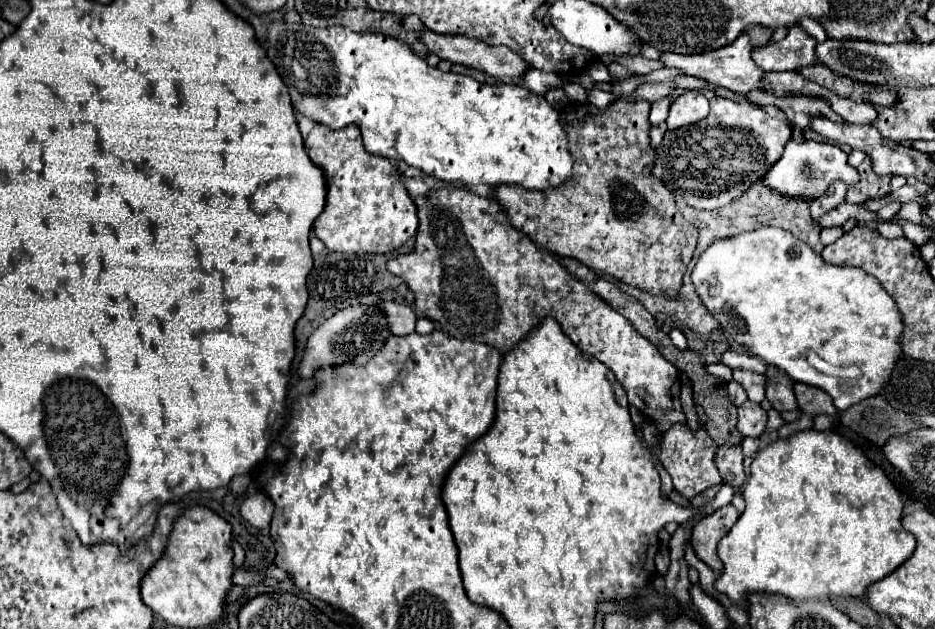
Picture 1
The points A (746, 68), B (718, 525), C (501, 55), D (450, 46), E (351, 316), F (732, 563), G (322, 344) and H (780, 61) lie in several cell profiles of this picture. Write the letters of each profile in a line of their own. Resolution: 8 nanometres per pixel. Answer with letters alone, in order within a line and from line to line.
A
B
C D
E G
F
H

